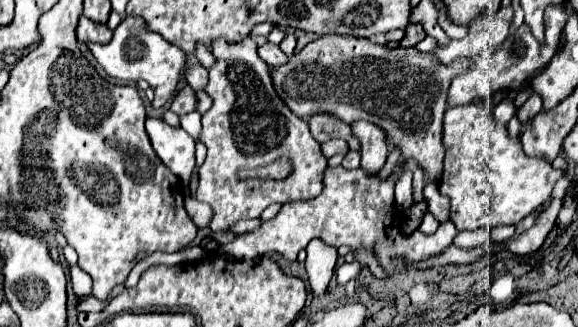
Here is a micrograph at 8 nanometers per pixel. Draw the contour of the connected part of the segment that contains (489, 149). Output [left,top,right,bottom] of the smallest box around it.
[440,104,562,230]

